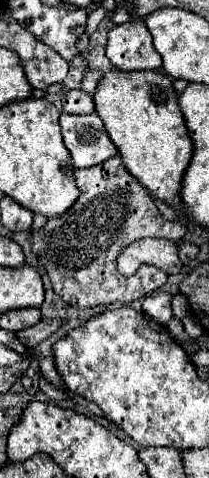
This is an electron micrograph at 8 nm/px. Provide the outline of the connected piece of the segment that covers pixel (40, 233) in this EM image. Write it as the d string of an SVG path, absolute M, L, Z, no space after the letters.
M120 155L100 163L96 167L76 169L74 179L80 189L80 197L76 199L72 209L68 209L68 213L64 213L60 217L50 217L42 229L38 229L38 231L32 229L32 237L30 237L32 253L36 255L42 269L48 273L54 293L76 309L90 309L90 307L98 307L98 305L132 303L140 297L154 293L156 289L160 289L168 279L168 275L162 269L156 269L154 265L142 265L132 277L124 277L116 271L116 257L128 243L132 243L136 239L162 237L162 239L180 241L188 229L180 221L166 221L160 215L150 191L128 173Z

